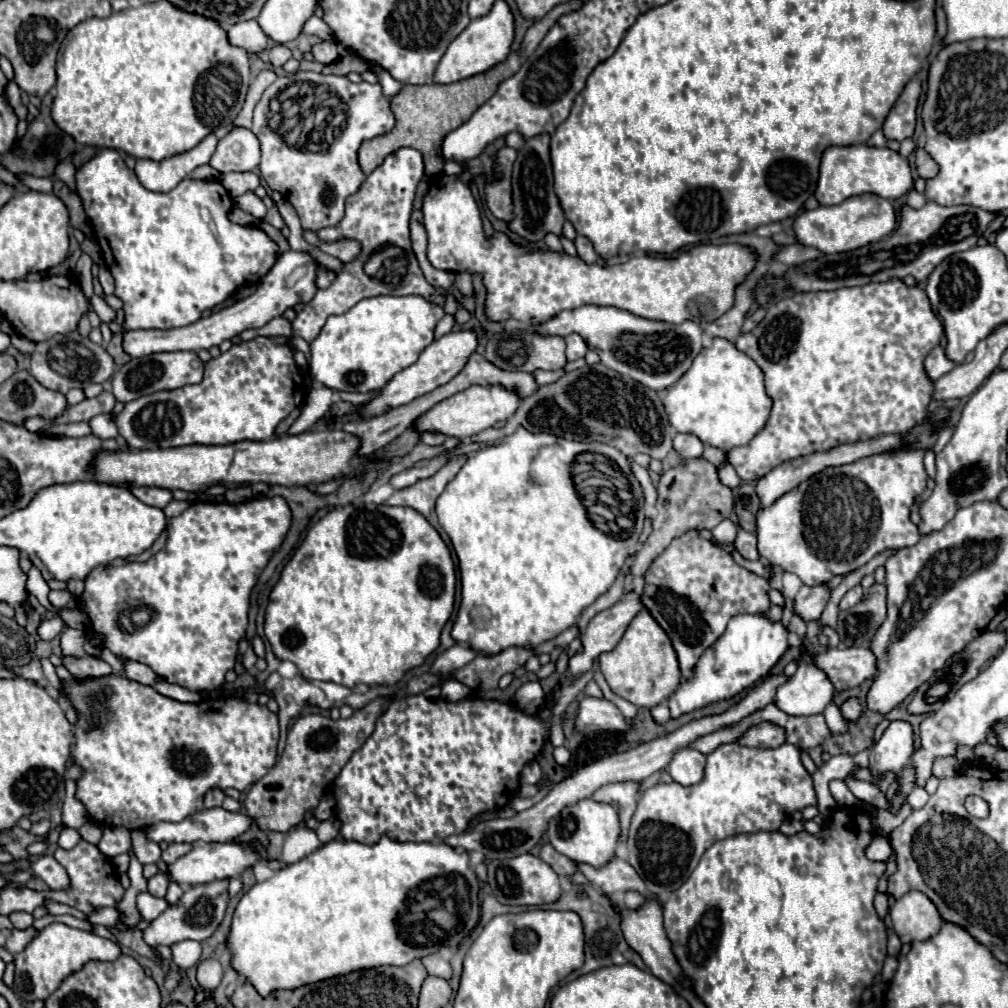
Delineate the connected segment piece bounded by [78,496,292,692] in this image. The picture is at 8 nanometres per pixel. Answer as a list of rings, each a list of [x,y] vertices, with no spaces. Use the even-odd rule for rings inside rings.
[[[280,496],[258,498],[258,500],[244,502],[244,504],[204,504],[204,502],[194,502],[180,516],[170,518],[170,522],[168,522],[168,542],[148,562],[132,562],[130,566],[114,566],[114,568],[98,566],[98,568],[94,568],[86,576],[84,592],[80,594],[78,602],[80,602],[80,608],[86,612],[86,616],[90,618],[90,630],[94,634],[102,634],[104,636],[102,646],[108,648],[114,656],[126,658],[126,660],[134,660],[134,662],[142,662],[142,664],[150,666],[160,678],[168,680],[170,684],[178,684],[178,686],[188,688],[192,692],[212,692],[212,690],[218,690],[224,684],[224,674],[234,668],[236,654],[238,654],[238,642],[246,634],[250,592],[256,586],[258,576],[264,570],[264,566],[268,564],[270,556],[282,544],[282,540],[284,540],[284,536],[286,536],[286,532],[290,528],[290,518],[292,518],[290,516],[290,508],[288,508],[286,500],[280,498]]]

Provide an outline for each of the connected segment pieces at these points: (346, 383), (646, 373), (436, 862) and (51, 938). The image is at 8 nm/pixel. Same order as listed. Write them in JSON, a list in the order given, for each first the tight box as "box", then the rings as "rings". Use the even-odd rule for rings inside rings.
[{"box":[310,296,444,392],"rings":[[[372,296],[360,300],[346,314],[330,316],[318,334],[318,338],[310,344],[310,374],[312,378],[332,390],[342,392],[370,392],[380,390],[394,374],[412,366],[420,352],[434,342],[434,328],[444,318],[444,310],[438,304],[432,304],[424,296]]]},{"box":[528,306,702,392],"rings":[[[582,306],[576,310],[564,310],[542,324],[530,324],[528,330],[540,336],[560,338],[566,338],[568,334],[580,334],[588,348],[598,352],[604,366],[656,392],[664,392],[676,384],[676,380],[688,372],[692,360],[702,350],[702,328],[692,320],[674,326],[666,322],[646,320],[612,306]]]},{"box":[226,838,480,996],"rings":[[[382,838],[374,846],[366,846],[360,842],[332,840],[310,856],[302,858],[296,864],[290,864],[278,870],[272,878],[254,884],[238,902],[230,934],[226,938],[226,946],[232,954],[232,968],[244,976],[248,984],[260,992],[260,996],[270,996],[276,990],[296,990],[306,984],[314,984],[320,980],[328,980],[332,976],[344,976],[348,972],[356,972],[360,968],[378,968],[378,966],[404,966],[414,958],[424,958],[428,954],[438,952],[442,946],[456,946],[468,936],[480,918],[480,902],[478,902],[478,880],[474,872],[468,868],[468,852],[458,852],[446,844],[428,844],[428,842],[392,842],[390,838]]]},{"box":[12,922,120,1002],"rings":[[[52,922],[32,938],[32,942],[24,948],[24,952],[18,952],[14,956],[16,980],[12,990],[22,1002],[46,1000],[70,972],[76,972],[88,960],[116,960],[118,956],[120,946],[116,942],[78,928],[70,928],[60,922]]]}]

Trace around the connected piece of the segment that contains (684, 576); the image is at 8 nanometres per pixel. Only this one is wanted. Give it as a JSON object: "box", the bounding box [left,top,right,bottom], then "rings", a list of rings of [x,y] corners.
{"box":[640,530,770,678],"rings":[[[688,530],[652,562],[644,574],[640,600],[652,618],[668,634],[680,664],[682,678],[694,676],[696,660],[724,634],[734,614],[760,614],[770,608],[768,580],[738,566],[728,552],[710,540],[702,540],[698,530]]]}

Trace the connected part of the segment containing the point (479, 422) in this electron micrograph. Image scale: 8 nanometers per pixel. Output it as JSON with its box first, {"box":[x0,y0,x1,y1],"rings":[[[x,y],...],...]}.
{"box":[412,386,520,440],"rings":[[[472,386],[472,388],[466,388],[464,392],[450,396],[448,400],[442,400],[440,404],[432,406],[428,412],[420,414],[414,420],[412,428],[418,434],[440,432],[448,438],[462,440],[462,438],[470,438],[470,436],[494,426],[500,420],[508,420],[516,412],[518,406],[520,406],[520,398],[516,392],[508,392],[502,386]]]}

